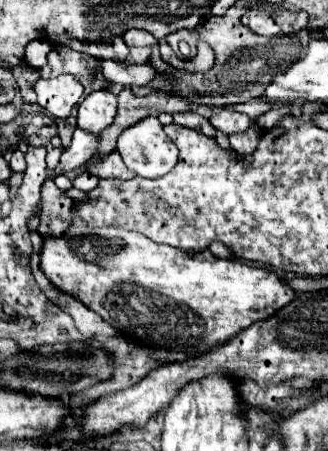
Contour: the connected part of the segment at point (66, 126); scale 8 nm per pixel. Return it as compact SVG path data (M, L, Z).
M67 118L67 120L57 120L57 126L59 126L59 138L61 138L61 144L63 148L67 148L71 144L71 136L73 136L73 130L75 130L75 118Z

